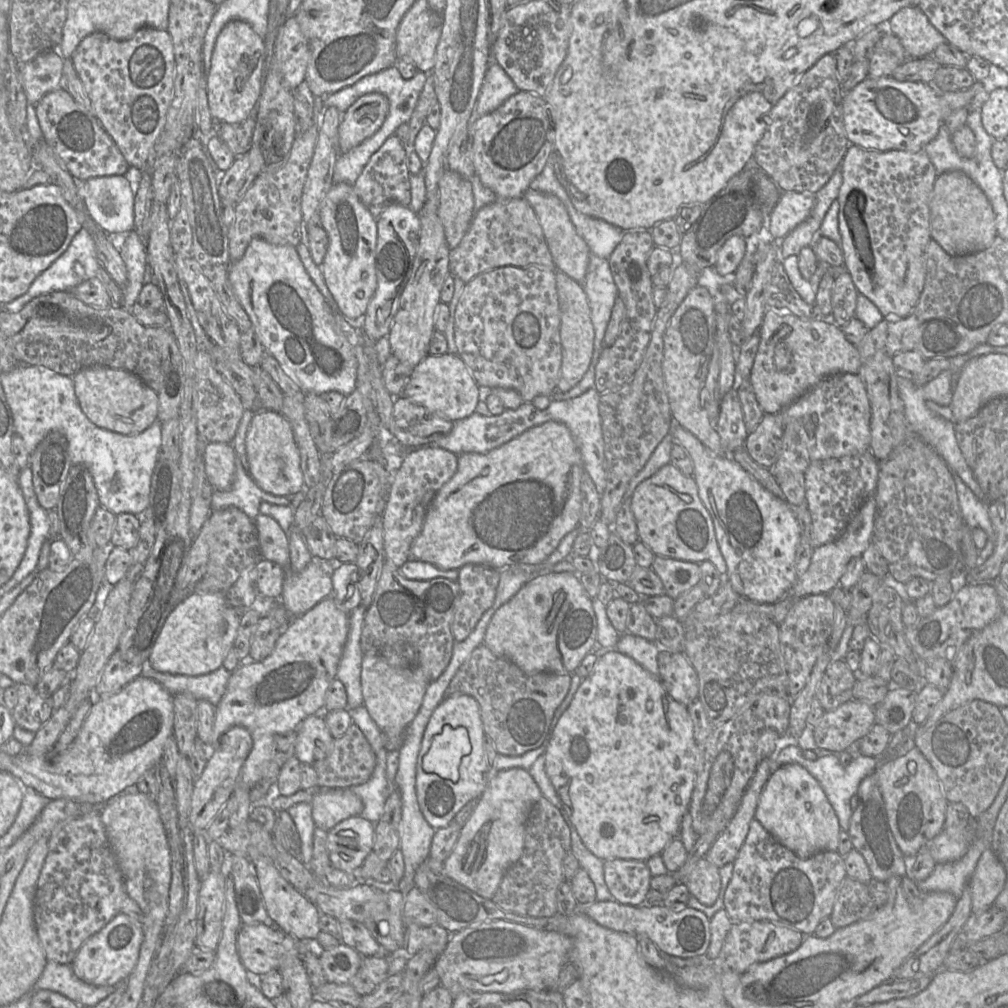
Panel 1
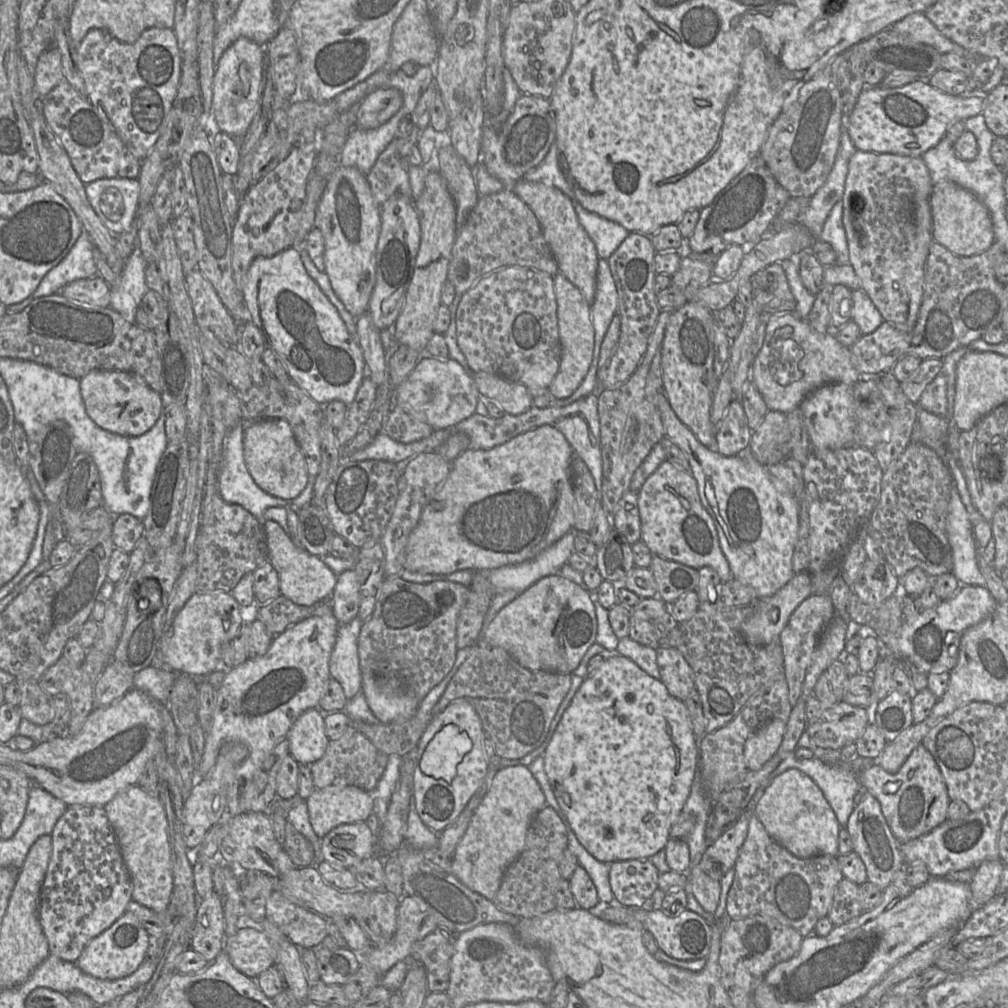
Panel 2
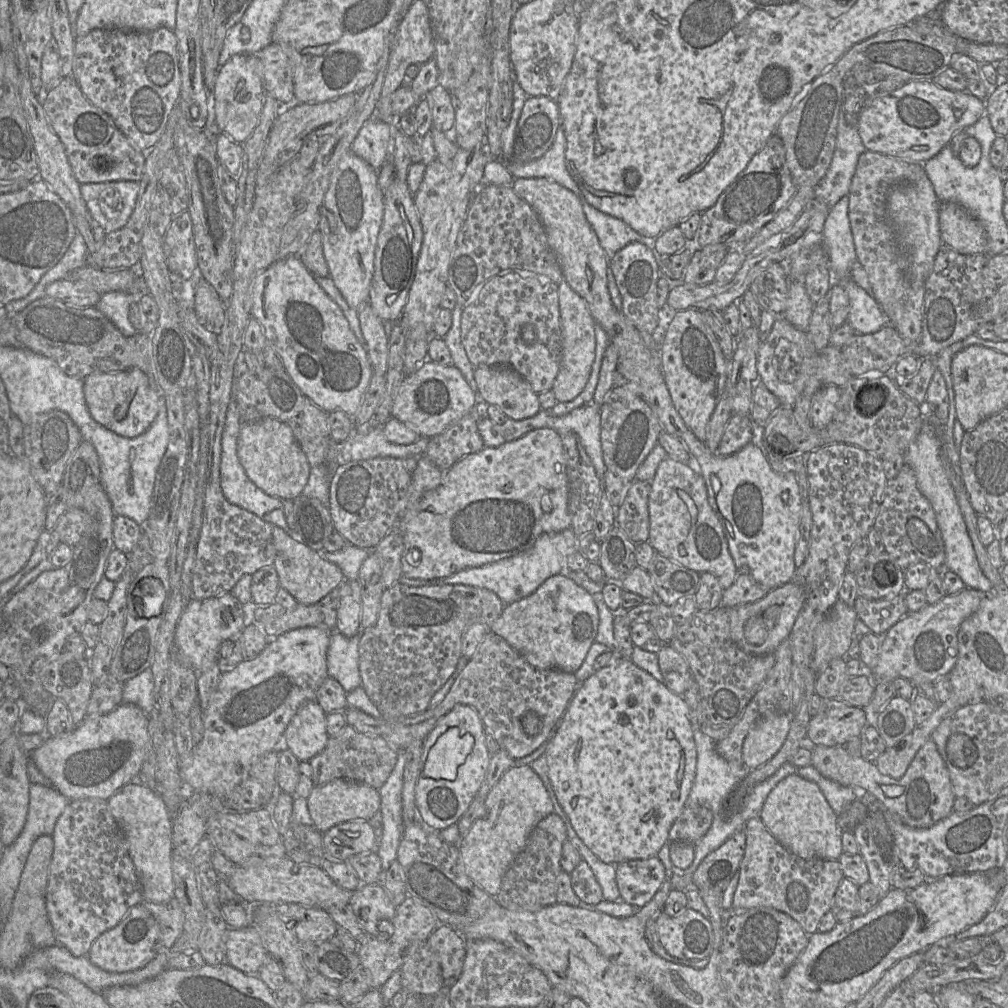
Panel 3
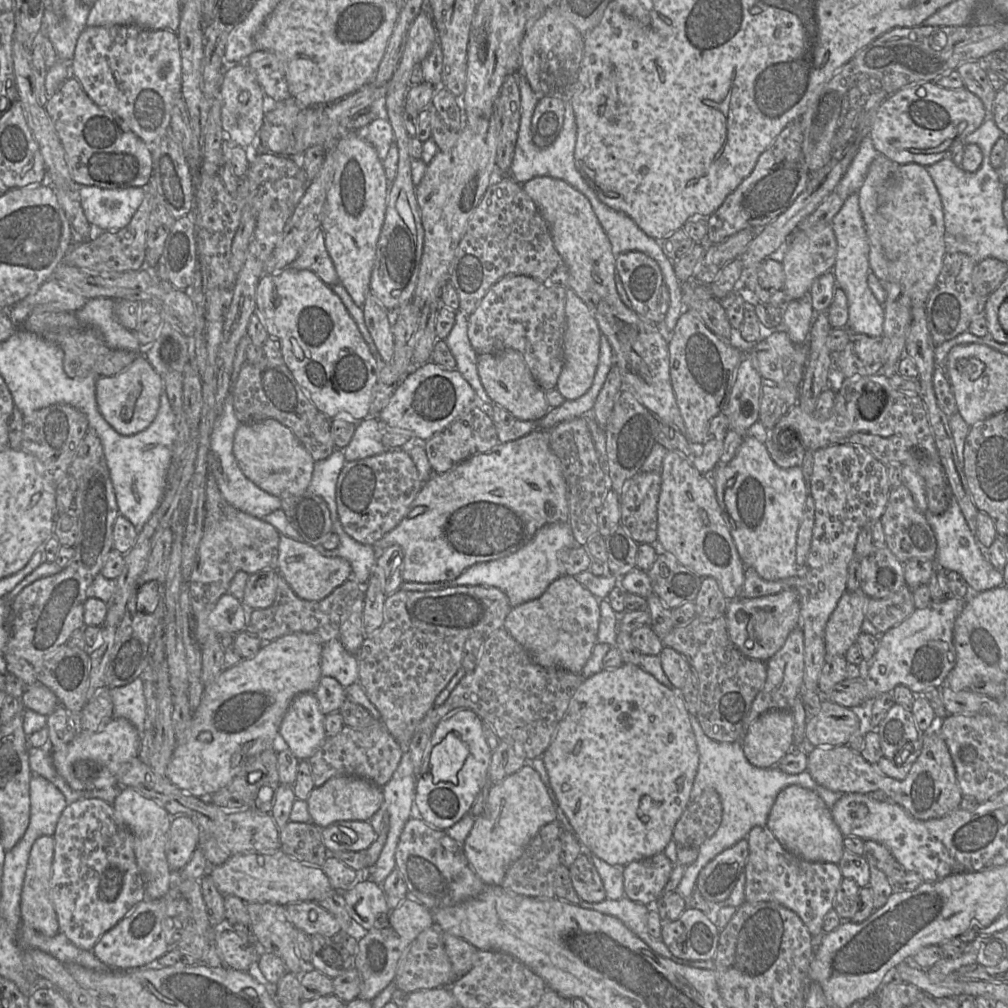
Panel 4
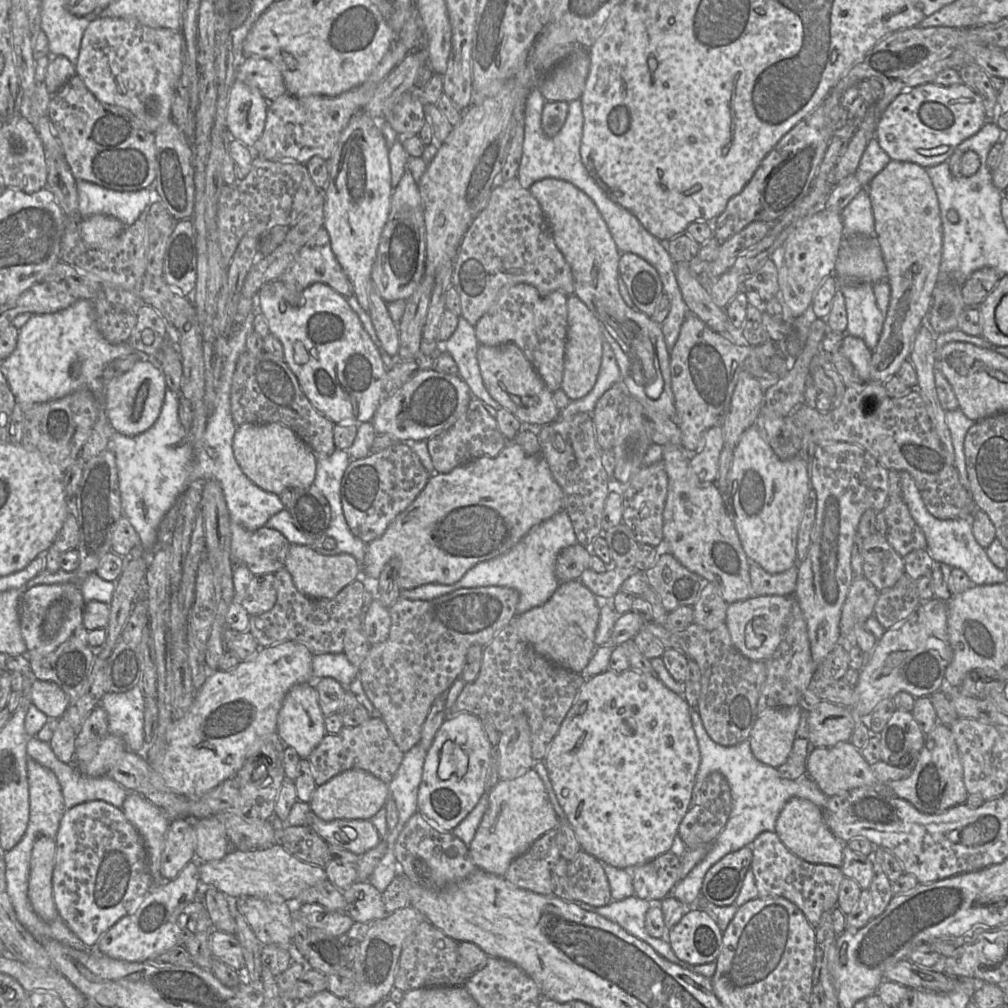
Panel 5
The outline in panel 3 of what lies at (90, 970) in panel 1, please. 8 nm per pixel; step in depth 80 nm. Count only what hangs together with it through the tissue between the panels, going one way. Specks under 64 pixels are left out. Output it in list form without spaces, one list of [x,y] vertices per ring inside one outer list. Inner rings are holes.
[[[140,903],[132,907],[116,926],[102,933],[86,956],[93,965],[106,972],[124,973],[144,967],[161,950],[159,926],[153,915]]]

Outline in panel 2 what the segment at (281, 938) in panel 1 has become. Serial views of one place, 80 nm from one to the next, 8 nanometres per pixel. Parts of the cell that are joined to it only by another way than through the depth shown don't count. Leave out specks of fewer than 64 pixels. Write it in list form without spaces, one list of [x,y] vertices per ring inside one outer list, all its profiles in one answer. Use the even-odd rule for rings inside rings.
[[[246,927],[225,938],[224,951],[231,964],[247,977],[259,976],[275,965],[275,950],[261,931]]]

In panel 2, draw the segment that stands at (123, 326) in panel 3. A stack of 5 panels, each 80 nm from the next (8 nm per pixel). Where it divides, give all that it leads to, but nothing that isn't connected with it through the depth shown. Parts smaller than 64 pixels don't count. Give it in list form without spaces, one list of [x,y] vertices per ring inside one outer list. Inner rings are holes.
[[[138,246],[125,260],[118,280],[110,288],[109,307],[117,311],[129,323],[136,323],[136,310],[148,290],[145,280],[146,261]]]

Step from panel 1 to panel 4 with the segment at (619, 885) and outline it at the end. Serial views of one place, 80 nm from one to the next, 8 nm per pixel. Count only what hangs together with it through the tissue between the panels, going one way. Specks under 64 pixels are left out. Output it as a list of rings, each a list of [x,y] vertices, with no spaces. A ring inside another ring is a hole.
[[[664,853],[627,864],[623,867],[624,897],[652,907],[662,896],[672,870]]]

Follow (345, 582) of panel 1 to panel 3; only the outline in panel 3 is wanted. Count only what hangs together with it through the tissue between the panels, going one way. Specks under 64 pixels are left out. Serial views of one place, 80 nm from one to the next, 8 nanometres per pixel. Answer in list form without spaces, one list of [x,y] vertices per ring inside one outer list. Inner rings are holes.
[[[358,580],[348,581],[351,589],[349,595],[341,599],[338,609],[336,629],[346,637],[353,637],[362,632],[361,629],[361,585]]]

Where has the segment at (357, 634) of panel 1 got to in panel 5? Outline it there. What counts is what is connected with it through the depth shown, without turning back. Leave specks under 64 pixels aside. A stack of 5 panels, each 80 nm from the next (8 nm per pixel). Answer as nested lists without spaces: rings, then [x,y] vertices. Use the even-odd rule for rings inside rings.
[[[343,652],[316,654],[312,658],[312,677],[314,681],[330,677],[348,687],[358,677],[358,668]]]

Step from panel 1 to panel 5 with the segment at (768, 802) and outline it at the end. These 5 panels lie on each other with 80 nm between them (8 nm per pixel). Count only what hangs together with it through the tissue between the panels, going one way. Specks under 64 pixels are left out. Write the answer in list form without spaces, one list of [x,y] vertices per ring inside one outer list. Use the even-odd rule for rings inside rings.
[[[794,797],[784,805],[776,821],[775,833],[789,851],[807,862],[839,868],[843,863],[845,844],[825,824],[822,809],[807,799]]]

